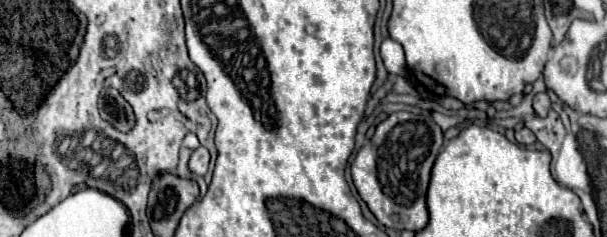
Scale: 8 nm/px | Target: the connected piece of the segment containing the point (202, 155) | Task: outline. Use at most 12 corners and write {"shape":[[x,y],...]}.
{"shape":[[199,146],[189,158],[189,170],[205,176],[209,152]]}

